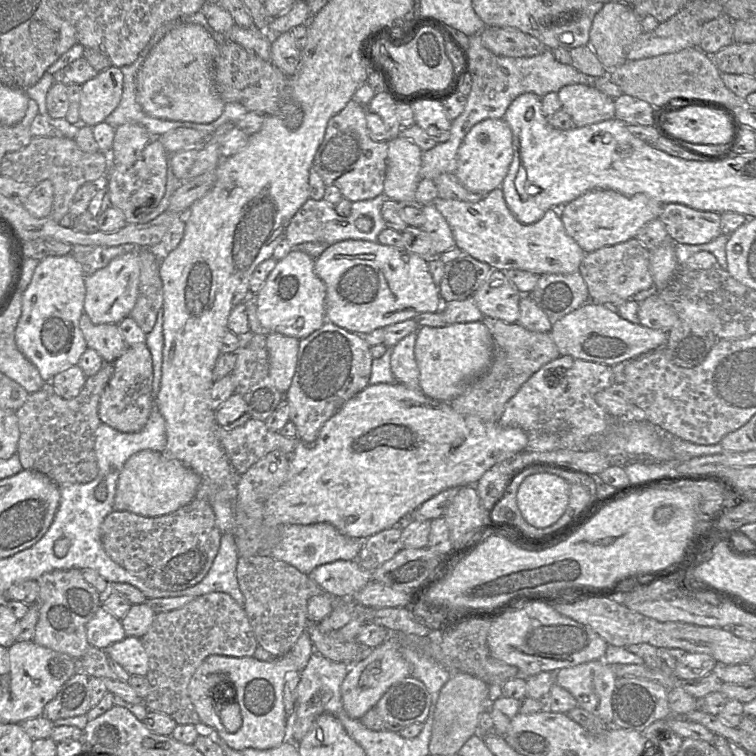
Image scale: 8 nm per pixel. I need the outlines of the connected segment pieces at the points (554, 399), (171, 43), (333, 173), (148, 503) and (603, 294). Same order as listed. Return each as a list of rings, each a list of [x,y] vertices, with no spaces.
[[[559,356],[543,365],[506,403],[498,423],[521,428],[528,436],[524,451],[593,449],[589,438],[604,433],[612,419],[600,407],[595,395],[615,382],[612,368],[572,356]]]
[[[187,23],[170,30],[149,52],[136,78],[136,99],[151,117],[194,123],[210,123],[223,112],[225,102],[217,94],[214,63],[218,43],[199,24]]]
[[[351,99],[338,114],[330,118],[313,162],[313,168],[325,186],[337,187],[343,198],[350,202],[370,200],[384,191],[388,142],[375,142],[370,138],[366,114],[367,107]]]
[[[141,450],[131,455],[119,474],[114,509],[146,517],[170,514],[195,498],[201,479],[181,461],[165,452]]]
[[[636,238],[587,253],[579,267],[587,286],[589,301],[615,308],[635,294],[654,285],[650,271],[650,251]]]

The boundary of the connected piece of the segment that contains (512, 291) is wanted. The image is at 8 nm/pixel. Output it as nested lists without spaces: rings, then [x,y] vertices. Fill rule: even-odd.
[[[492,270],[472,298],[484,317],[514,324],[520,315],[522,296],[504,272]]]

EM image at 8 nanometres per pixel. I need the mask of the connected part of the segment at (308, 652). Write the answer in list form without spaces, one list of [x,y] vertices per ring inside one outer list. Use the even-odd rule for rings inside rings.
[[[304,632],[287,654],[271,661],[260,661],[253,656],[208,656],[189,683],[189,697],[200,722],[215,729],[218,736],[234,750],[265,750],[281,745],[287,740],[287,714],[283,701],[286,679],[292,673],[301,673],[314,651],[308,633]],[[224,680],[229,681],[232,688],[229,703],[222,702],[222,688],[215,687]]]

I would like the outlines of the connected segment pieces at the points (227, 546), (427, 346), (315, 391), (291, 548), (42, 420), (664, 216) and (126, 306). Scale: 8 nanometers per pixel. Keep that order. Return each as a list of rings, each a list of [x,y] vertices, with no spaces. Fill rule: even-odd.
[[[230,533],[222,534],[219,550],[206,576],[198,584],[192,587],[188,587],[180,591],[173,591],[173,593],[177,594],[177,596],[162,596],[162,598],[180,597],[180,596],[187,596],[187,595],[197,597],[211,592],[224,592],[229,594],[240,606],[244,607],[245,598],[239,588],[239,584],[236,577],[237,560],[238,560],[238,551],[235,544],[235,537]]]
[[[481,321],[444,327],[423,326],[417,330],[415,359],[419,369],[420,390],[433,400],[449,403],[490,366],[493,339]]]
[[[327,320],[321,328],[299,340],[297,365],[285,398],[289,404],[289,421],[295,424],[296,437],[300,441],[314,442],[326,421],[336,414],[349,399],[369,385],[373,360],[370,348],[363,336],[349,332]]]
[[[328,523],[284,525],[281,540],[271,551],[271,557],[295,567],[305,575],[309,575],[315,568],[323,564],[332,563],[337,560],[356,560],[365,543],[365,538],[345,536]],[[308,547],[311,547],[312,550],[307,551]]]
[[[104,363],[96,374],[86,377],[81,391],[72,399],[60,397],[51,382],[45,382],[38,391],[28,394],[23,405],[15,411],[19,427],[16,453],[23,469],[38,471],[59,486],[86,484],[96,478],[96,429],[102,423],[98,406],[112,374],[112,363]]]
[[[679,203],[664,204],[659,220],[669,238],[676,243],[706,244],[722,234],[719,213],[696,210]]]
[[[139,249],[115,257],[107,266],[85,276],[84,313],[94,324],[119,324],[135,306],[140,282]]]

